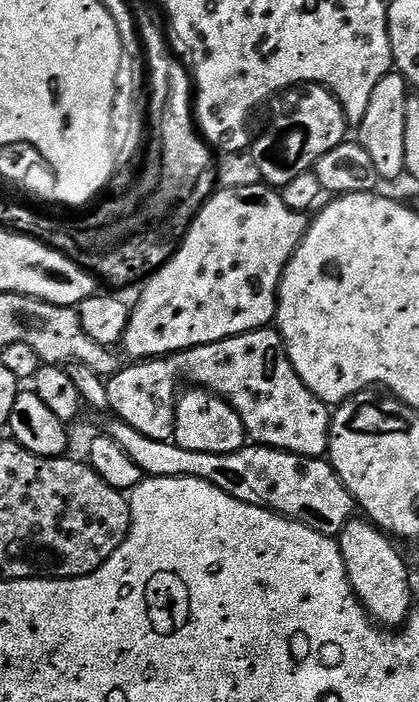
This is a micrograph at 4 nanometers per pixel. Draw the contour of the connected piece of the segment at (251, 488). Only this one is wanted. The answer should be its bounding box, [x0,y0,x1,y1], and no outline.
[106,419,354,537]

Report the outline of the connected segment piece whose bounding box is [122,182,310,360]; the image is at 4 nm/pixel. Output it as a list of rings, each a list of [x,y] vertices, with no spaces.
[[[263,182],[241,188],[221,187],[213,191],[193,216],[177,252],[157,272],[147,277],[146,283],[139,289],[140,297],[136,304],[134,300],[122,341],[122,348],[130,356],[128,358],[163,358],[210,342],[222,342],[243,332],[269,327],[276,318],[280,280],[309,223],[307,215],[290,210],[283,195]]]

